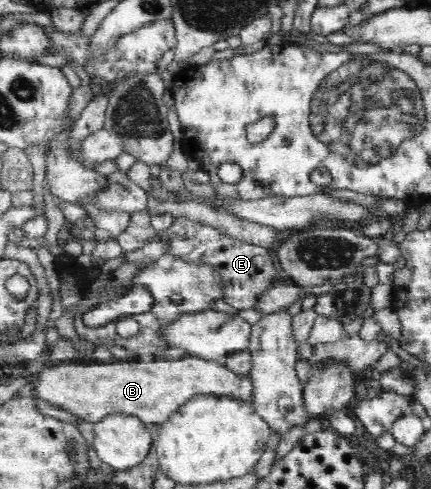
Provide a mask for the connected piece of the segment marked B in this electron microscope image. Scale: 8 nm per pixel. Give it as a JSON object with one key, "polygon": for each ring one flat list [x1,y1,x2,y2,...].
{"polygon":[[185,356,176,360,144,360,127,359,125,361,113,361,111,363,66,363,61,361,59,365,46,366,36,375,37,396,45,399,53,405,73,413,78,418,89,422,91,425,101,421,107,415,133,415,145,424,162,424,174,411,184,406,191,398,197,395,203,396,230,396,236,400,251,402,255,386,250,374,239,375,231,371,223,362,201,359,197,356]]}

